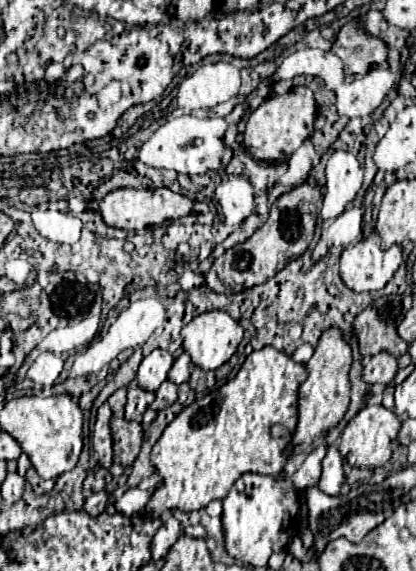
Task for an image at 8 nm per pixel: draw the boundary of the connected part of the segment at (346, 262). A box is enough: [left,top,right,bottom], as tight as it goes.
[340,231,400,291]

